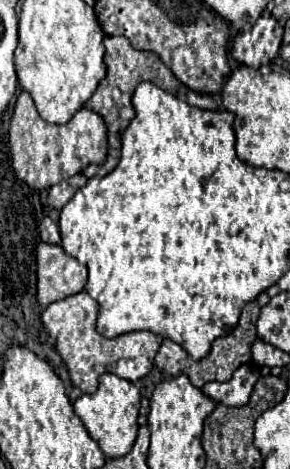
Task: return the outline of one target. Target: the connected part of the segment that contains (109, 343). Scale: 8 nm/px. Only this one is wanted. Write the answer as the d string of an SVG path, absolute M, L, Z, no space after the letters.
M78 292L74 296L68 296L64 300L52 302L44 312L42 312L42 322L56 338L56 350L60 352L62 360L68 366L70 380L76 388L80 388L84 394L96 392L98 380L104 372L116 374L124 380L136 382L144 378L152 366L154 366L154 356L160 348L160 340L156 334L140 330L140 332L128 332L116 338L104 338L94 330L94 298L88 296L88 292Z

